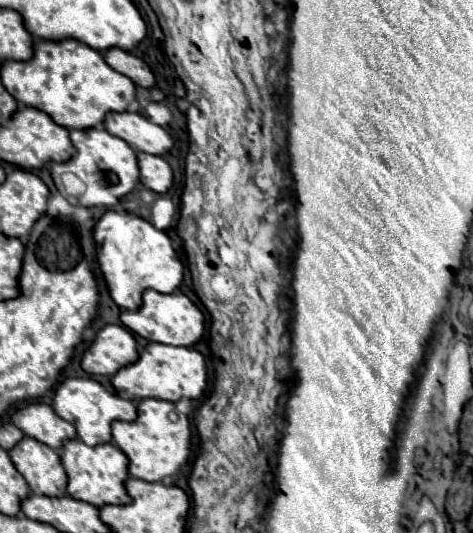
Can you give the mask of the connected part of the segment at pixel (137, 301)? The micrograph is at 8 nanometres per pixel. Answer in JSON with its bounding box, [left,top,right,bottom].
[95,212,183,310]

